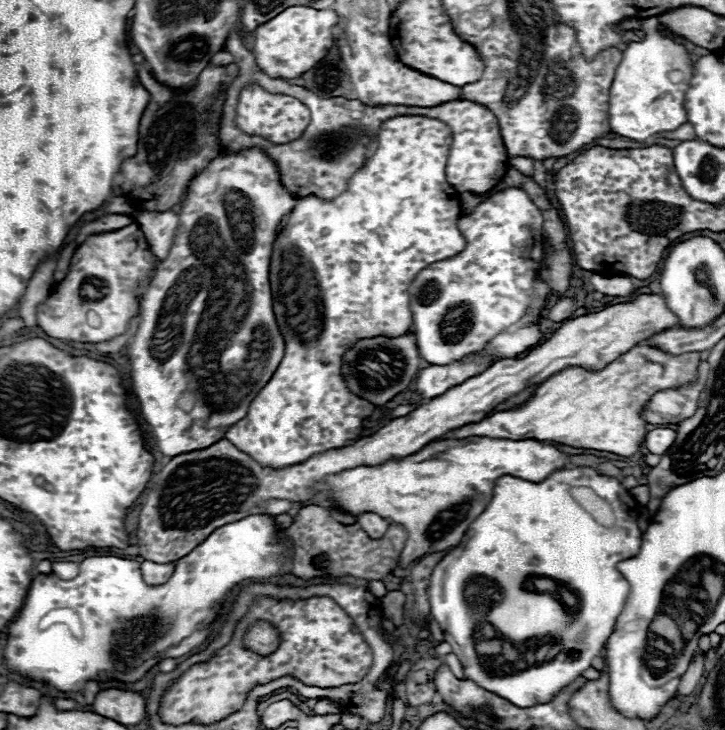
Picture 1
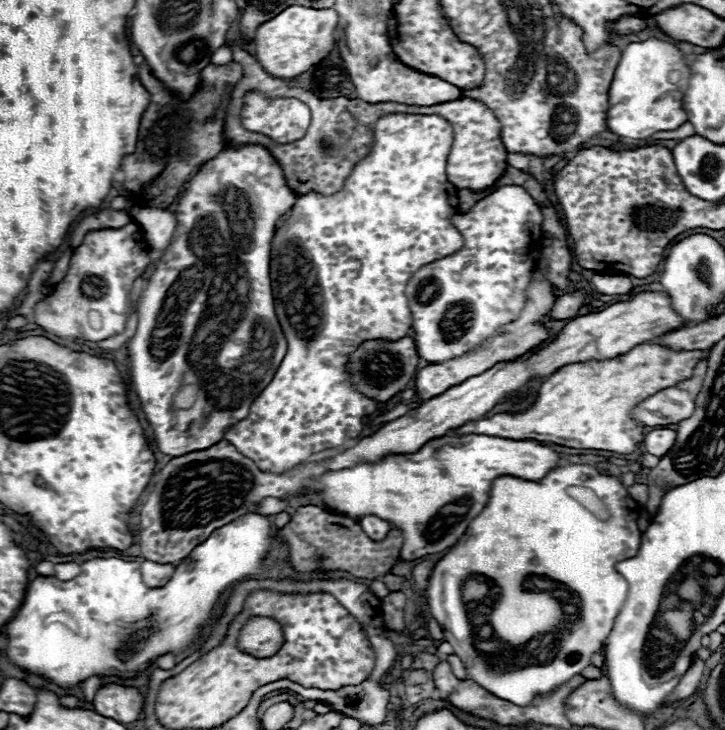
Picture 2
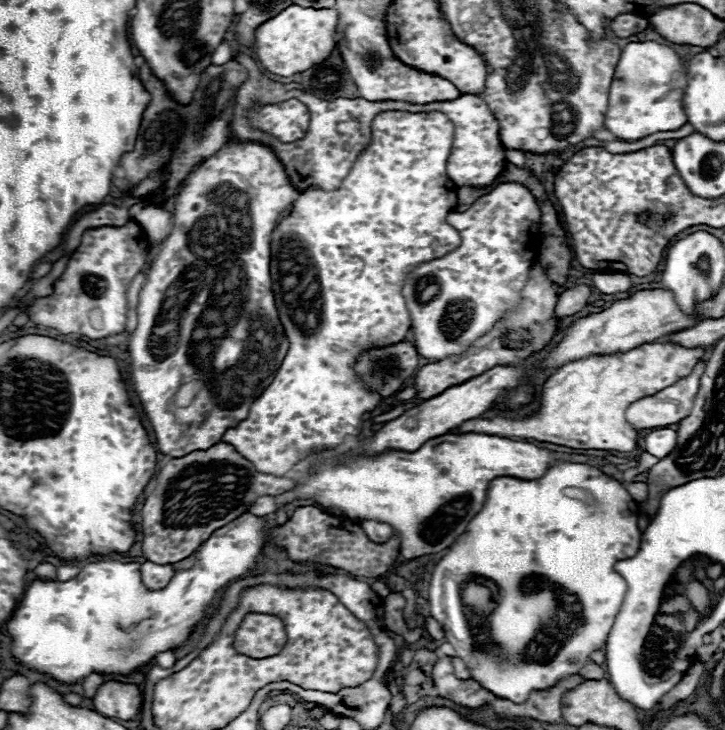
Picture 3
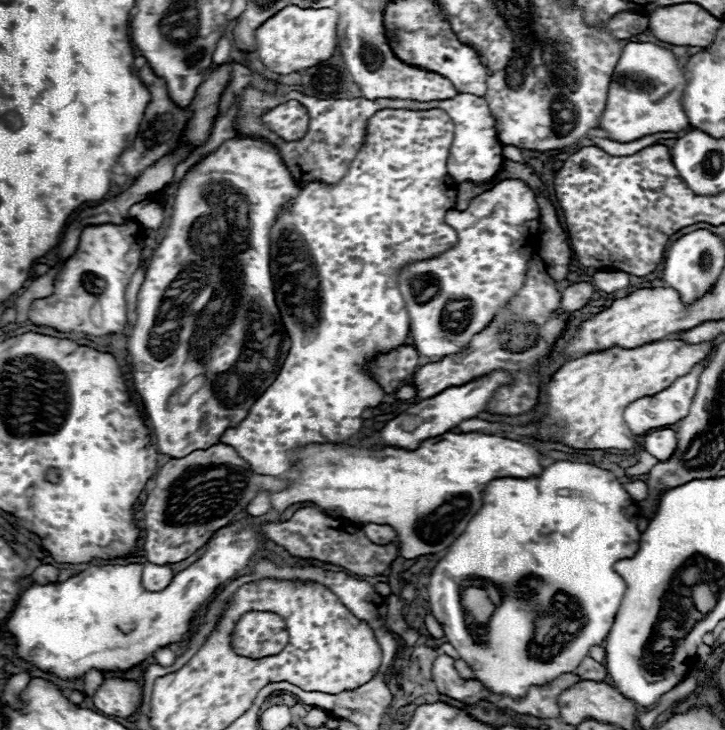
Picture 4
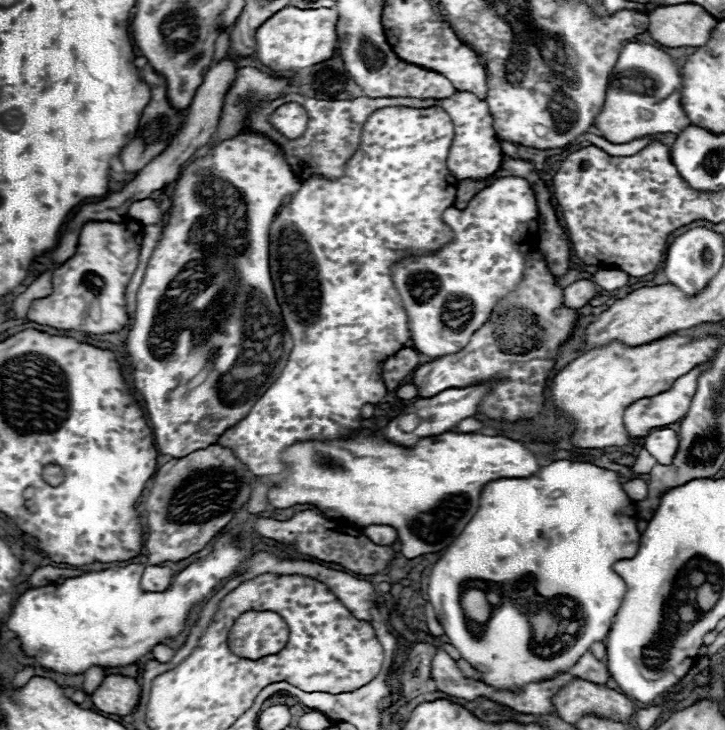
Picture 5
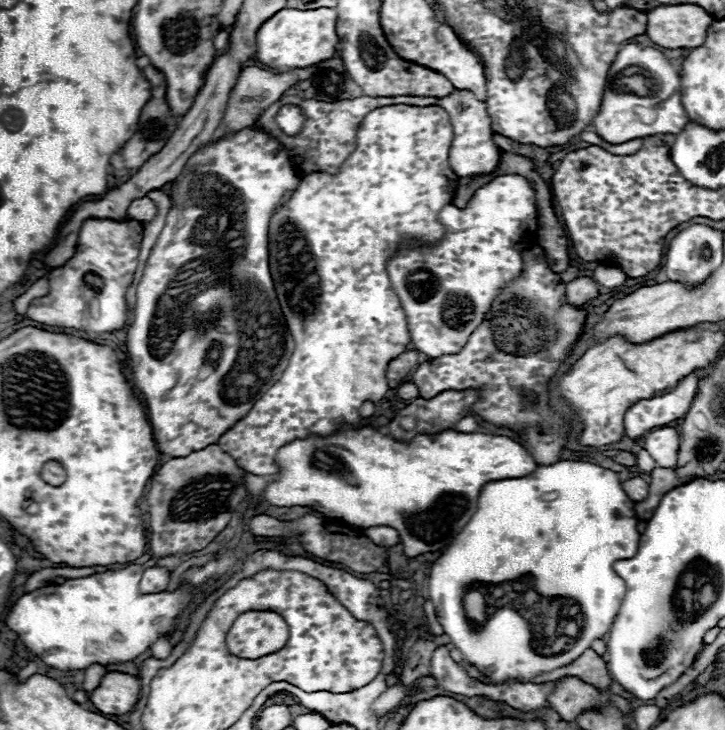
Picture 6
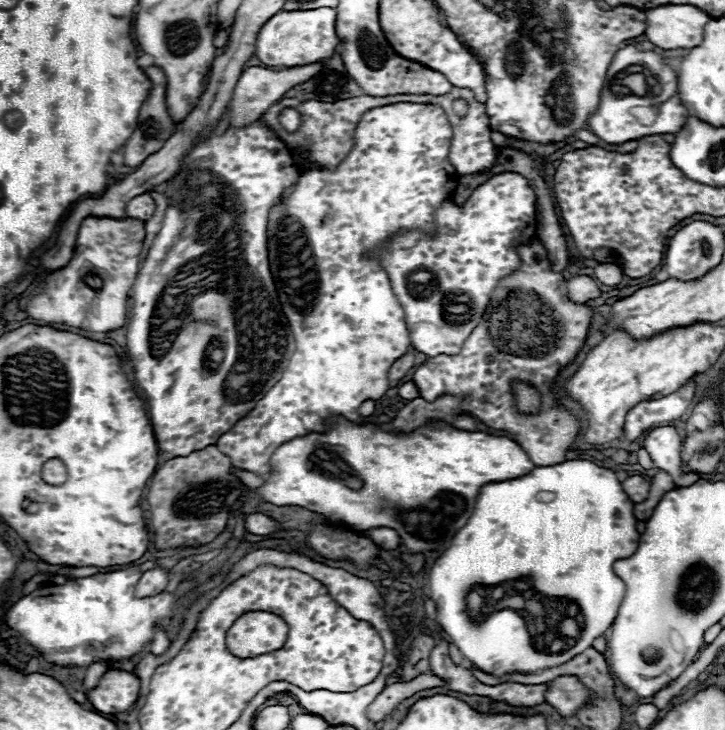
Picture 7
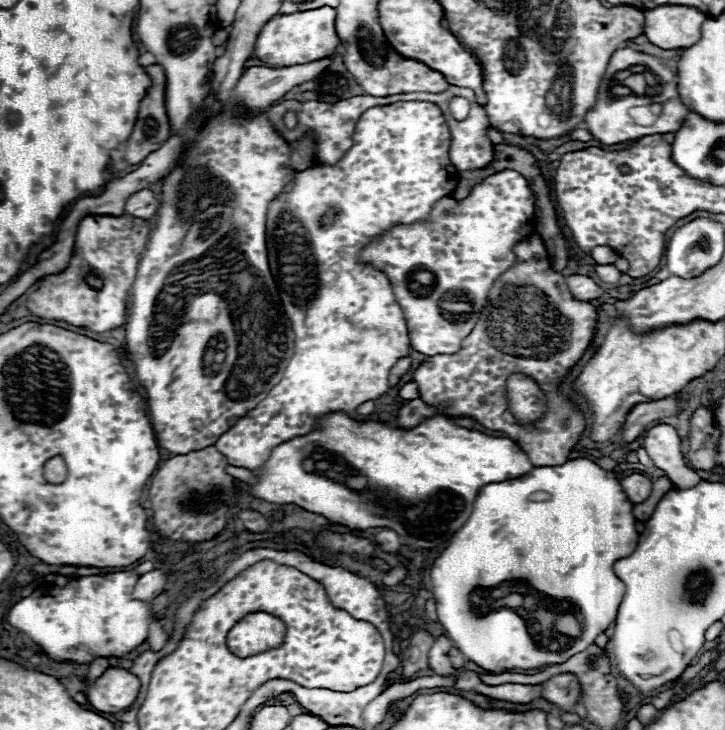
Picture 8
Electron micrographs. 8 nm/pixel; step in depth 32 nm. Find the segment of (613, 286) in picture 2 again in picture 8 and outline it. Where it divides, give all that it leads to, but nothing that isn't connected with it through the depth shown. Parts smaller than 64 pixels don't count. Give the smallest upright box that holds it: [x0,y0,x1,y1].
[596,264,622,284]

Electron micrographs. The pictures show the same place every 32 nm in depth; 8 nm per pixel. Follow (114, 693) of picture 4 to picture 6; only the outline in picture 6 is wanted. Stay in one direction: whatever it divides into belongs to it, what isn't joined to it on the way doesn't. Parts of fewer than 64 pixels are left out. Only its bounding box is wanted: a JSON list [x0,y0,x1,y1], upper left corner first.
[90,672,140,714]

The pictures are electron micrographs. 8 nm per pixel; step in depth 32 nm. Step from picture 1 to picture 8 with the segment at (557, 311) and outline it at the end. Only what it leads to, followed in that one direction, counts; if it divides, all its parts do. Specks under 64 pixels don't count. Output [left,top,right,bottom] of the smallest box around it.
[566,274,604,300]

